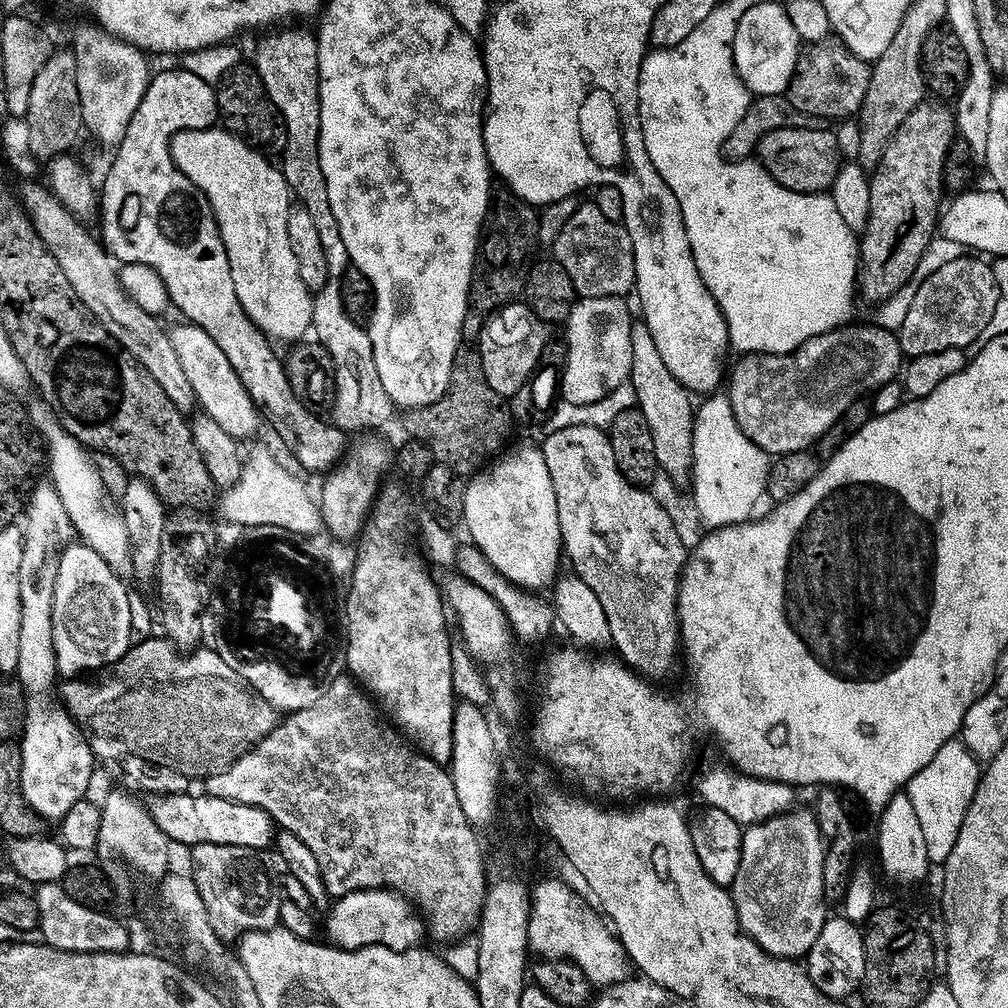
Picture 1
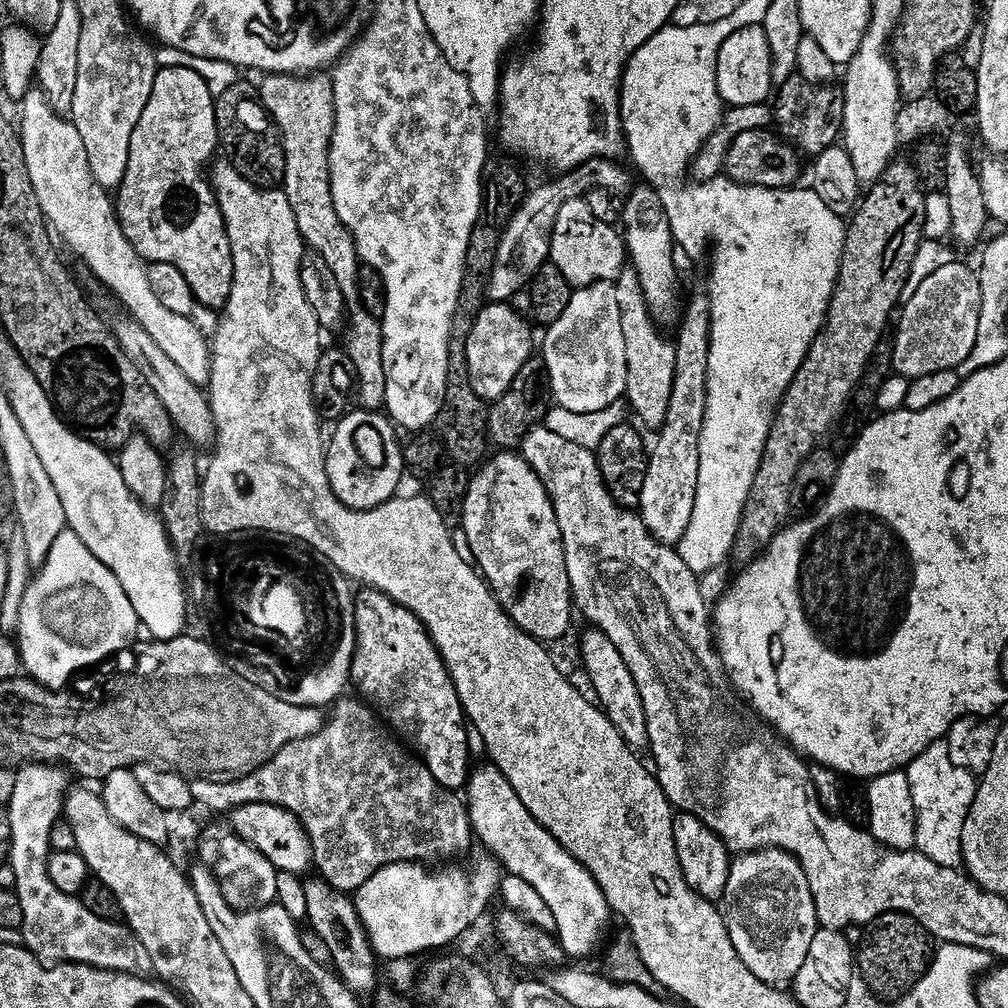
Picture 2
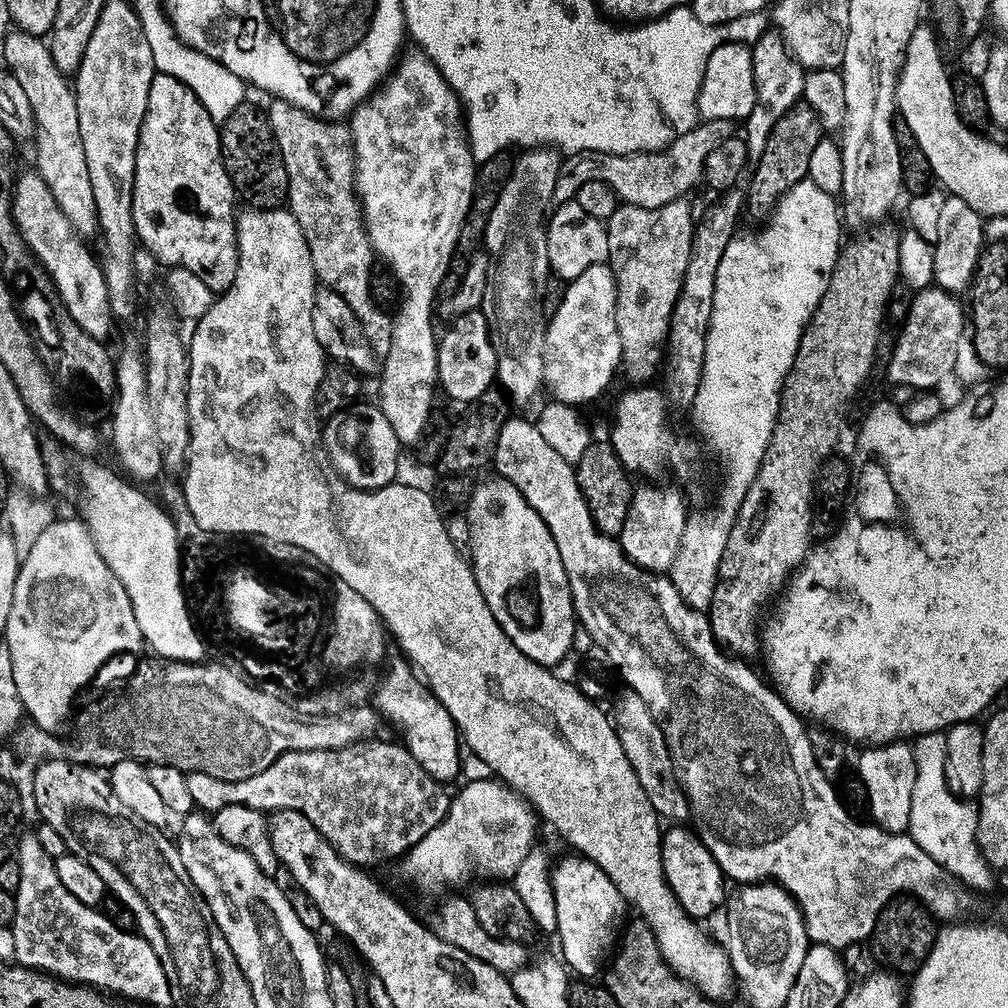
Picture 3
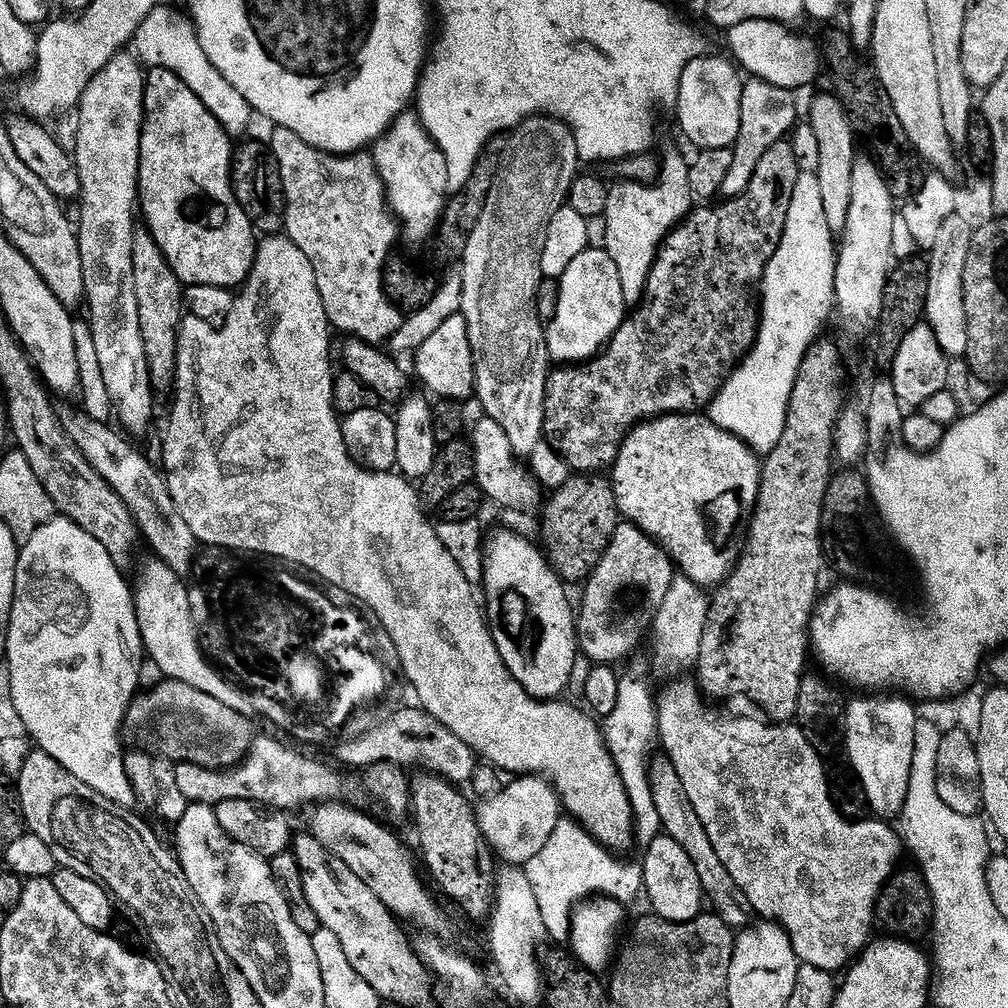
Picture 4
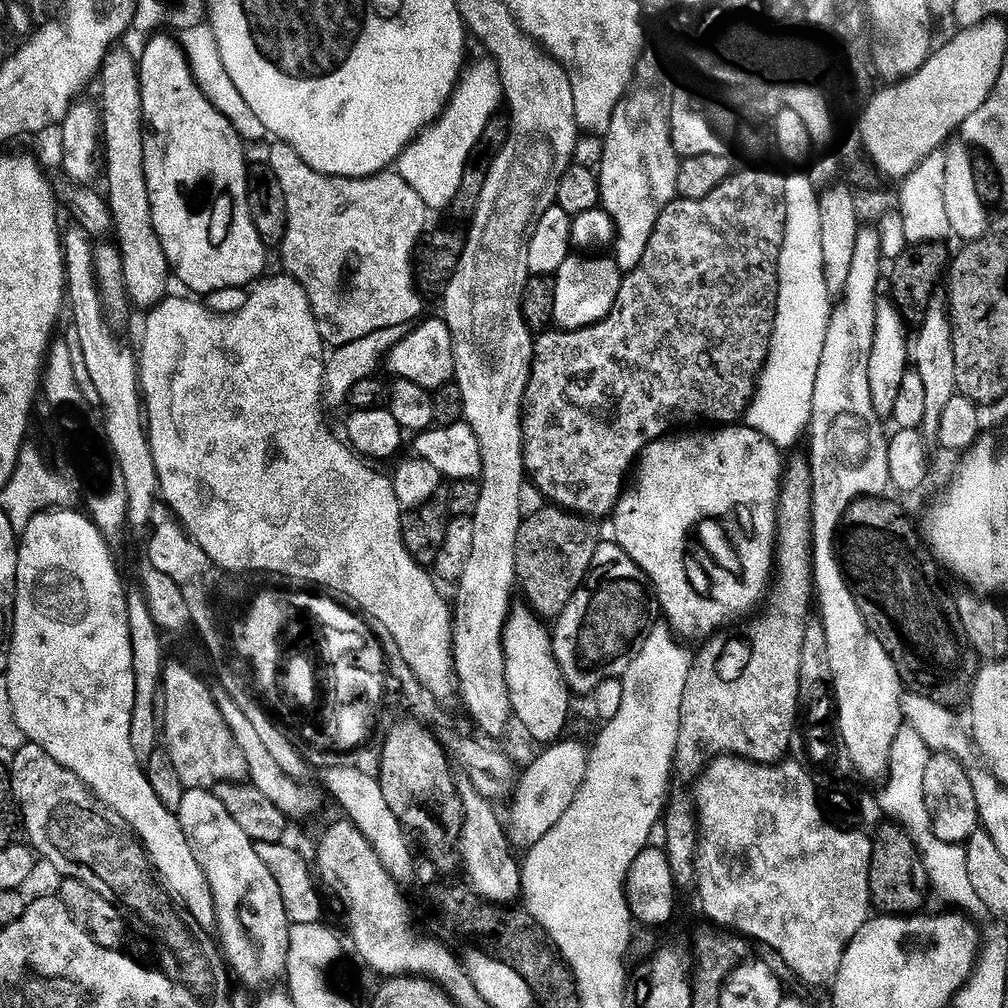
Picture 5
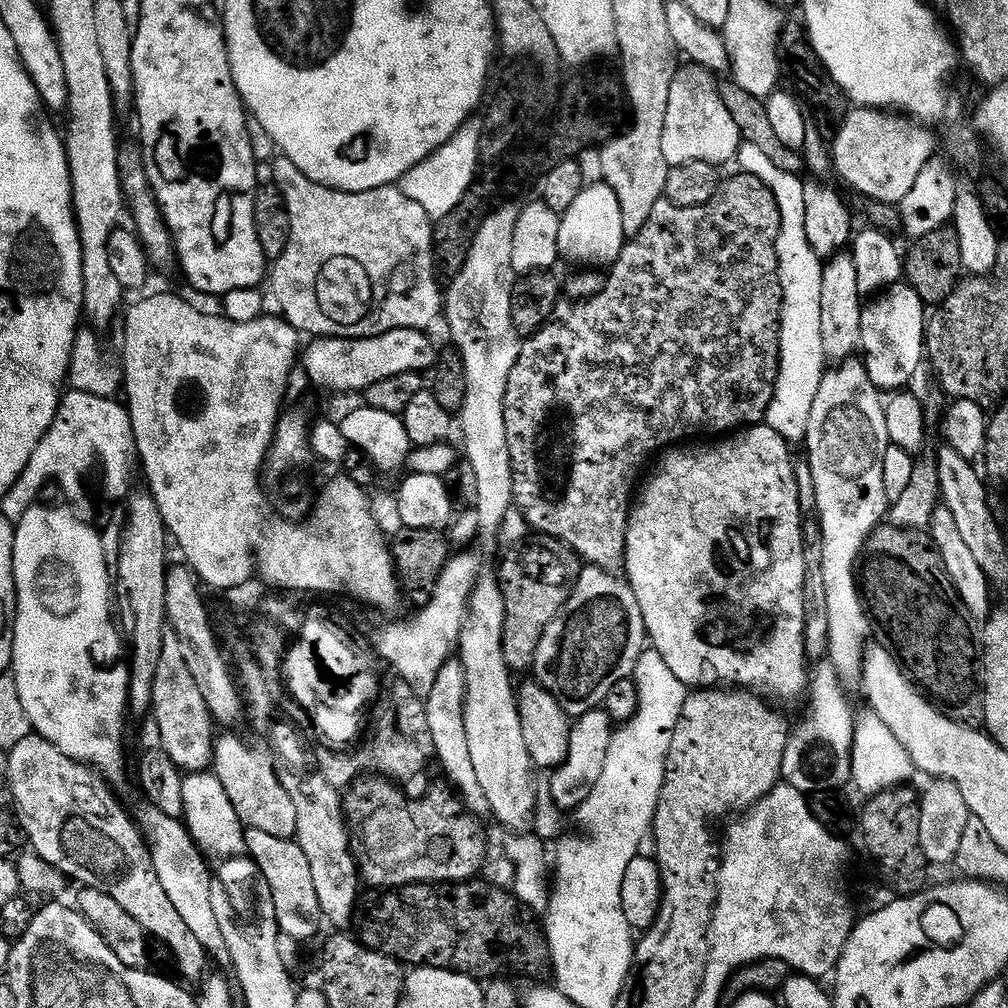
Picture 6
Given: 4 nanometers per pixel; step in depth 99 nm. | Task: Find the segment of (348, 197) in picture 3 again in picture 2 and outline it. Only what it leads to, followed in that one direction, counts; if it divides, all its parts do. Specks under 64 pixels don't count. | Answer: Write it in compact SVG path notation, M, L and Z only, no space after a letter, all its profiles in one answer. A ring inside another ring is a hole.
M269 72L259 77L258 99L280 132L284 147L282 191L290 202L290 210L294 210L294 222L298 222L300 237L311 251L322 254L326 266L330 266L338 281L338 290L342 290L346 328L348 324L342 347L348 353L358 392L360 388L359 407L376 410L383 405L386 394L386 374L382 366L384 339L379 319L364 309L358 279L362 264L357 257L352 235L346 230L342 218L338 218L338 210L334 210L328 169L328 147L334 130L334 94L331 79L324 77L323 80L320 76L323 75L301 78L291 72Z

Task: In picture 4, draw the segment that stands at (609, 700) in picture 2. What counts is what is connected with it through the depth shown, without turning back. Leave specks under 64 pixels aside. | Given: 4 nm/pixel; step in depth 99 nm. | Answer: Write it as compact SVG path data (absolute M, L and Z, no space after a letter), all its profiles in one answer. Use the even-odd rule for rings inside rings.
M658 756L658 759L654 760L655 758L649 765L648 781L651 784L651 797L663 833L674 838L689 855L690 862L698 873L701 893L705 901L710 902L711 911L733 930L747 927L753 919L754 911L749 899L746 898L745 891L734 882L730 872L722 866L718 854L714 853L714 846L711 845L710 838L706 837L706 830L703 829L702 822L699 821L698 814L695 813L694 806L686 795L686 790L683 790L681 779L678 778L673 764L664 756Z

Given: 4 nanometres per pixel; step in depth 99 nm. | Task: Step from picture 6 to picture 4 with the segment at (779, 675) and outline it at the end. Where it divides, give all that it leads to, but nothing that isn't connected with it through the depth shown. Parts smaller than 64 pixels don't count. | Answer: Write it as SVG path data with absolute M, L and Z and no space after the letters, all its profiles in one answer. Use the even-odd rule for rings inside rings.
M694 411L694 412L666 412L666 413L664 413L664 415L662 415L662 416L653 416L653 417L651 417L651 418L649 418L649 419L647 419L647 420L642 420L642 421L640 421L640 422L639 422L639 423L637 423L637 424L634 424L634 425L632 425L632 427L631 427L631 428L629 428L629 430L628 430L628 432L627 432L627 433L625 433L625 435L624 435L624 439L623 439L623 440L621 440L621 441L620 441L620 447L619 447L619 448L617 448L617 449L616 449L616 458L615 458L615 460L613 460L613 461L612 461L612 463L611 463L611 465L610 465L610 479L611 479L611 481L612 481L612 493L613 493L613 494L614 494L614 498L615 498L615 499L616 499L616 511L617 511L617 513L619 513L619 515L620 515L620 516L621 516L621 517L623 517L623 519L624 519L624 520L625 520L625 521L628 521L628 522L631 522L631 523L634 523L634 524L638 524L638 525L640 525L640 527L641 527L641 528L643 528L643 529L645 529L645 530L647 530L647 531L648 531L648 532L649 532L649 533L651 533L651 535L652 535L652 536L653 536L653 537L655 537L655 539L656 539L656 540L657 540L657 541L658 541L658 543L659 543L659 545L660 545L660 547L661 547L661 548L663 548L663 549L664 549L664 551L665 551L665 552L667 552L667 553L668 553L668 555L669 555L669 556L670 556L670 557L671 557L671 560L672 560L672 563L673 563L673 565L675 565L675 567L676 567L676 568L677 568L677 569L679 569L679 571L680 571L680 572L681 572L681 573L684 573L684 575L685 575L685 576L688 576L688 577L689 577L689 579L691 579L691 580L692 580L692 581L693 581L693 582L695 582L695 583L696 583L696 584L699 584L699 585L701 585L701 586L707 586L707 584L709 584L709 586L715 586L715 585L717 585L717 584L719 584L719 583L720 583L720 581L721 581L721 580L723 580L723 579L724 579L724 577L725 577L725 576L727 576L727 574L728 574L728 569L729 569L729 568L731 568L731 567L732 567L732 565L733 565L733 564L735 564L735 562L736 562L736 557L737 557L737 556L739 556L739 555L740 555L740 549L741 549L741 547L742 547L742 533L743 533L743 532L744 532L744 531L745 531L745 528L746 528L746 521L747 521L747 519L748 519L748 517L749 517L749 516L751 516L751 514L752 514L752 508L753 508L753 507L754 507L754 506L755 506L755 505L756 505L756 495L757 495L757 494L758 494L758 486L759 486L759 485L760 485L760 465L761 465L761 461L760 461L760 460L759 460L759 459L758 459L758 456L757 456L757 453L755 453L755 452L753 452L753 451L752 451L752 449L751 449L751 448L749 448L749 447L748 447L748 445L747 445L747 444L745 444L745 443L744 443L744 441L742 441L742 440L740 440L740 439L738 439L738 438L737 438L737 436L734 436L734 435L732 435L732 433L730 433L730 432L728 432L728 431L726 431L726 430L725 430L725 429L724 429L724 428L720 428L720 427L719 427L719 426L718 426L718 425L717 425L717 424L716 424L716 423L715 423L715 422L714 422L714 421L712 421L712 420L710 420L710 419L708 419L708 417L707 417L707 415L704 415L704 414L701 414L701 413L700 413L700 412L699 412L699 411ZM696 480L732 480L732 481L730 481L730 482L729 482L729 484L720 484L720 485L718 485L718 486L717 486L717 488L712 488L712 489L710 489L710 490L709 490L709 492L692 492L692 491L694 491L694 490L695 490L695 488L696 488ZM671 492L692 492L692 493L690 493L690 494L689 494L689 496L688 496L688 501L686 501L686 502L685 502L685 504L660 504L660 499L662 499L662 498L663 498L663 496L668 496L668 495L670 495L670 494L671 494Z

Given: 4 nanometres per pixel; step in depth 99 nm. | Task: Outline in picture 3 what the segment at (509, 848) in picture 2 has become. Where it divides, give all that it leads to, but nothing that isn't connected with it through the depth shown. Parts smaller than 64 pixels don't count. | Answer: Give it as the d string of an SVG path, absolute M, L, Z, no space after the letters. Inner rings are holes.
M568 854L557 865L553 865L550 872L552 882L552 893L555 896L555 933L558 934L560 942L560 954L563 963L580 978L594 978L601 971L600 964L612 933L615 932L615 922L621 920L624 910L628 908L627 903L621 896L621 892L610 878L606 877L599 866L578 854Z

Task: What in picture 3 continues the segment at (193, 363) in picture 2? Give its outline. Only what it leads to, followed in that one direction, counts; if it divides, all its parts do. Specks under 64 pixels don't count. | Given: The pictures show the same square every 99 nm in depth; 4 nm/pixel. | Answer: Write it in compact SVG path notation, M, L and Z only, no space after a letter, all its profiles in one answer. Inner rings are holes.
M12 30L5 38L6 68L22 86L33 120L36 123L35 171L48 183L54 202L70 218L72 229L85 238L97 235L94 192L90 190L90 178L86 174L86 154L82 154L82 130L78 130L78 110L73 85L66 81L65 73L54 66L51 47L41 37Z

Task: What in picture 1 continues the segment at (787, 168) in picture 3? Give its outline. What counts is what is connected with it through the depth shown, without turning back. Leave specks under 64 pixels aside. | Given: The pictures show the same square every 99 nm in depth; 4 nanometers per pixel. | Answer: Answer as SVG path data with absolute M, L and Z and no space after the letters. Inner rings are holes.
M828 38L801 51L786 97L797 113L809 118L821 116L824 120L844 120L859 113L871 77L869 61L849 52L839 39Z

